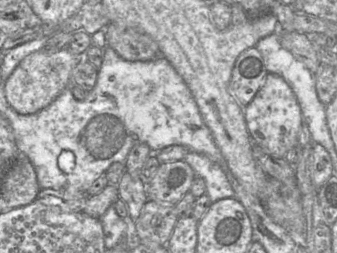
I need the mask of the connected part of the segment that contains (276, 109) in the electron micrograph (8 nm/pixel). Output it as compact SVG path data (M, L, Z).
M267 74L253 100L244 107L244 118L252 143L272 157L282 159L297 145L303 117L296 97L283 77Z

